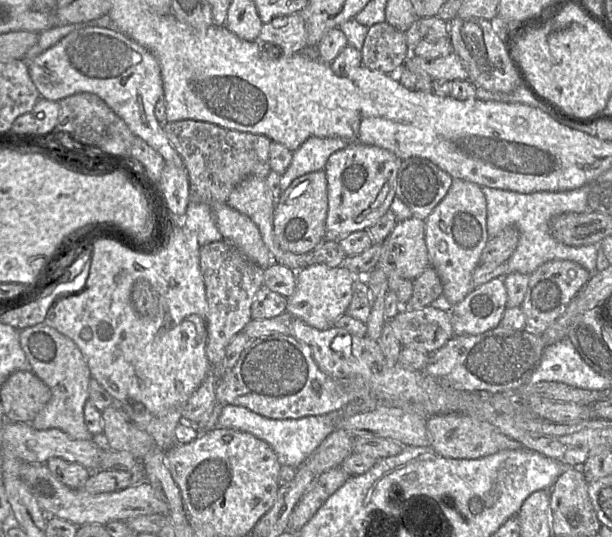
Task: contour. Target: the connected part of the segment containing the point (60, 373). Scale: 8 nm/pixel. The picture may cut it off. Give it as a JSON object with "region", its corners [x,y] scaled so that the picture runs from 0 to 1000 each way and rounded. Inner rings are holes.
{"region":[[[72,600],[31,616],[33,641],[51,680],[52,693],[60,698],[82,724],[85,739],[75,756],[49,788],[60,801],[96,799],[126,819],[147,819],[154,812],[144,803],[137,782],[137,756],[145,745],[145,713],[149,706],[144,678],[124,641],[92,613]]]}

